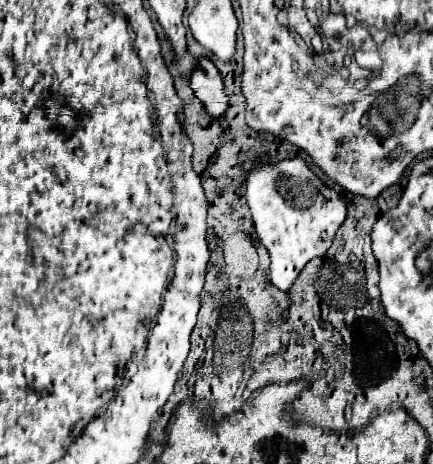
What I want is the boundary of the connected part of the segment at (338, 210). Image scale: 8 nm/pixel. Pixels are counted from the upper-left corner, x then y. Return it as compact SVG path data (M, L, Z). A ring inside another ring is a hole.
M267 157L257 163L247 177L247 203L253 215L259 241L271 257L271 283L289 291L299 271L315 257L325 257L337 229L347 219L347 205L337 191L325 187L301 157L271 165Z

